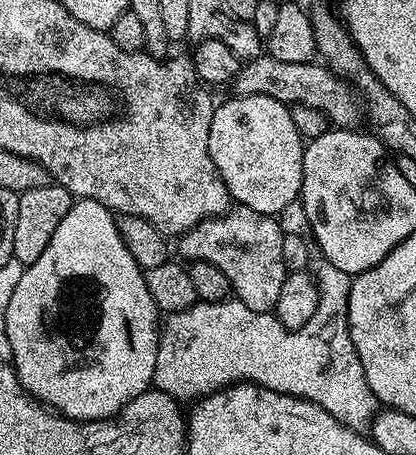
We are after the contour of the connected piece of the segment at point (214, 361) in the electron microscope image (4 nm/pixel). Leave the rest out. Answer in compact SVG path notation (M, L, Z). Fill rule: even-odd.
M324 259L314 264L313 273L319 286L317 310L296 331L288 331L287 326L272 312L251 311L249 305L234 297L218 303L197 301L189 309L170 312L161 323L157 365L151 378L154 390L163 391L180 401L198 401L204 395L211 395L215 391L246 381L265 389L273 389L277 393L313 401L321 405L321 409L333 413L337 421L357 432L370 428L381 404L369 389L369 381L365 381L365 369L361 369L361 357L357 357L357 349L353 349L349 333L348 305L352 278Z

